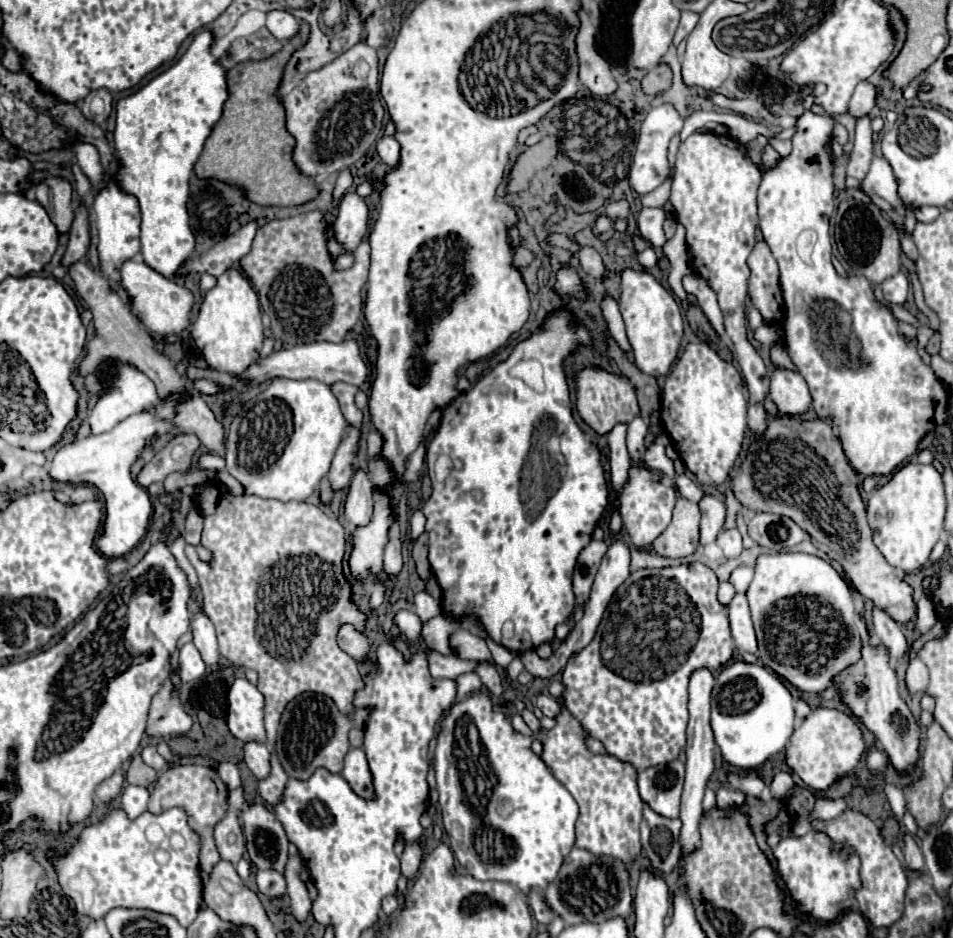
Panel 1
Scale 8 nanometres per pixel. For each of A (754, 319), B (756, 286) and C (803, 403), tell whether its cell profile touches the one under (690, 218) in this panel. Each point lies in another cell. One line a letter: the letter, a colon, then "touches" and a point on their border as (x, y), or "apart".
A: touches (746, 320)
B: touches (749, 269)
C: touches (768, 382)

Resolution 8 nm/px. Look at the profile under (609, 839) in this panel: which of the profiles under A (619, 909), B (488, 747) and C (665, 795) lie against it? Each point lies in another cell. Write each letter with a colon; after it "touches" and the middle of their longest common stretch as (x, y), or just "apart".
A: touches (602, 854)
B: touches (567, 791)
C: touches (638, 788)

